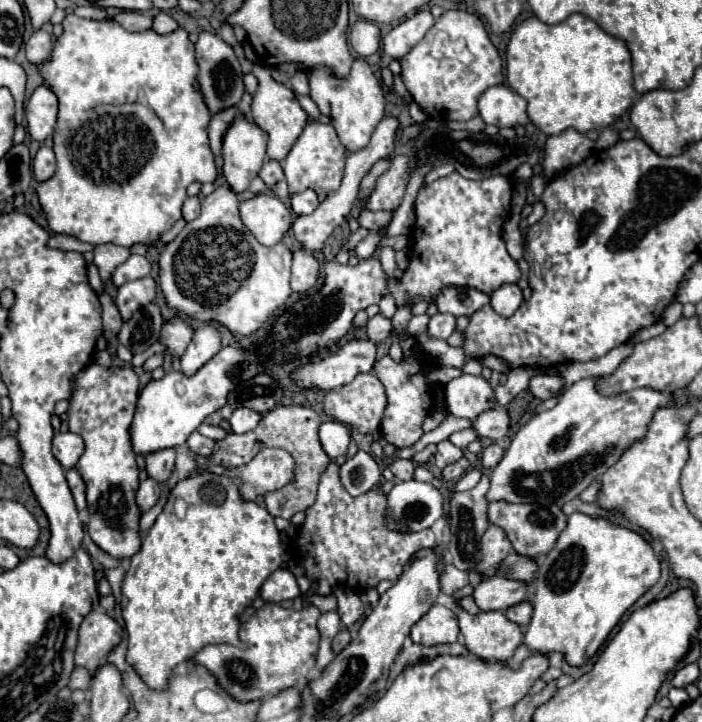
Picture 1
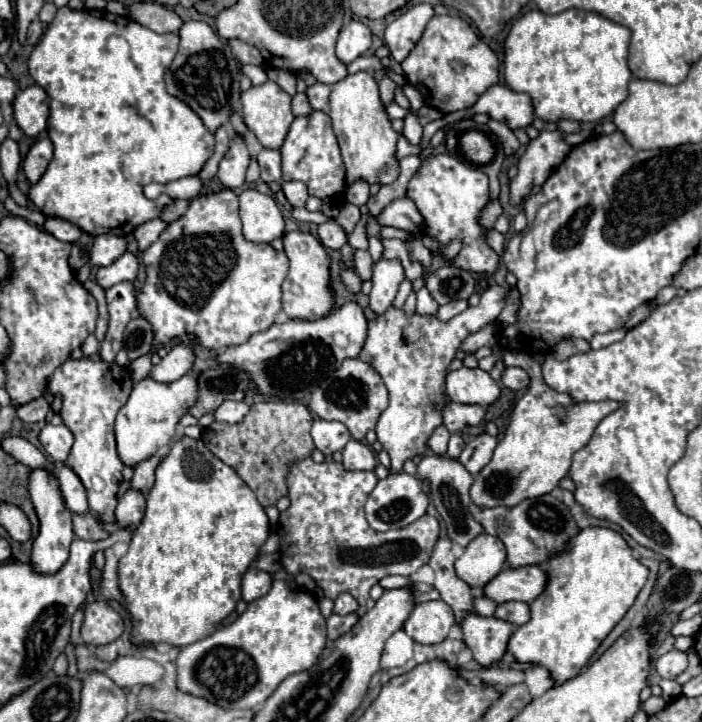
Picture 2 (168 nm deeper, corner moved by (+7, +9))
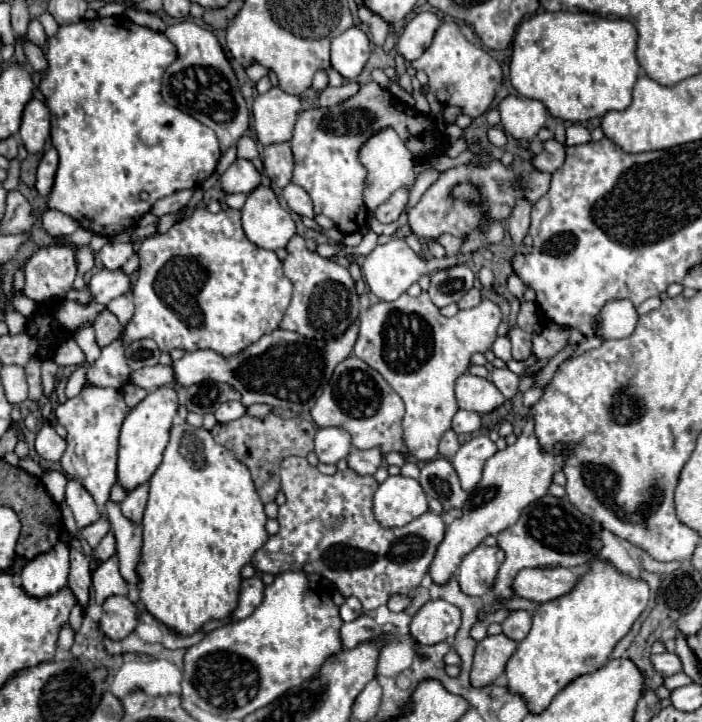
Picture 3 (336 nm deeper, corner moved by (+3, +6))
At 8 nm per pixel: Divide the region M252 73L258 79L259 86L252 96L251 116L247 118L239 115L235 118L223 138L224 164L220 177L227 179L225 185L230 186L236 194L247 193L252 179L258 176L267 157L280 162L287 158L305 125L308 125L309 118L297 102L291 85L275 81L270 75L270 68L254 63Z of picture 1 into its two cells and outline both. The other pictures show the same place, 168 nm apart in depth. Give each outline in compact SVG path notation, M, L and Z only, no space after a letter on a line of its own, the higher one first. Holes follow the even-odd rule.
M254 63L252 73L258 79L259 86L252 96L250 120L266 134L266 156L274 161L283 162L305 125L308 125L309 115L297 102L291 85L275 81L270 75L270 68Z
M247 117L235 118L223 138L221 179L236 194L247 190L266 160L266 134Z

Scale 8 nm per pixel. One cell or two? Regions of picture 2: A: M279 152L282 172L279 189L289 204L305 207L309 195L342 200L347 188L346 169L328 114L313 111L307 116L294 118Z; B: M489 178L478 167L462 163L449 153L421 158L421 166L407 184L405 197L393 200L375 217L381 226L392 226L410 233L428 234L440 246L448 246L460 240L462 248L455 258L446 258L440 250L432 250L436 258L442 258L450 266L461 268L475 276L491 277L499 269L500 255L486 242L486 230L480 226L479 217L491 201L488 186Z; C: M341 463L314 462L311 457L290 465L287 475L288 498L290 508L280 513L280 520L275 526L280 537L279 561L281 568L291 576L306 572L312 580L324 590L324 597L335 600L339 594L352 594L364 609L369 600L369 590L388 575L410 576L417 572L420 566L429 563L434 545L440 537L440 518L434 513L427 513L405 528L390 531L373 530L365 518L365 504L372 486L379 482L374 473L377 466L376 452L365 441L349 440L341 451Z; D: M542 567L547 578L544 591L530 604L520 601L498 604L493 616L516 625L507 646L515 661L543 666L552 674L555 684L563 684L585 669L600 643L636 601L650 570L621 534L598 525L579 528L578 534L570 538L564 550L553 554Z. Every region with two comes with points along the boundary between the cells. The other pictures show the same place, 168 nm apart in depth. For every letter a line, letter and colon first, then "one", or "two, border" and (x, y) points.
A: two, border (281, 182), (283, 180), (299, 180), (305, 185), (309, 194)
B: two, border (405, 197), (415, 205), (421, 216), (424, 232)
C: two, border (341, 462), (345, 469), (351, 471), (373, 470)
D: two, border (529, 604), (528, 619), (516, 627)

